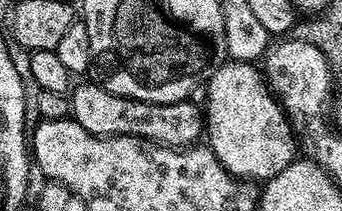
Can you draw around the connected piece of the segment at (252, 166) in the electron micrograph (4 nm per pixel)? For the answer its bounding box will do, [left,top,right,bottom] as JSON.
[203,60,299,182]

